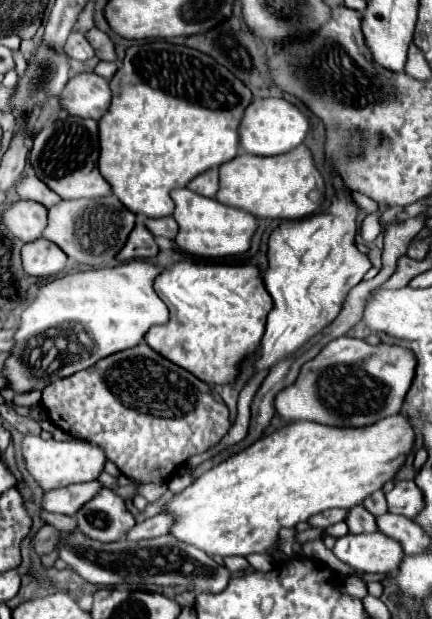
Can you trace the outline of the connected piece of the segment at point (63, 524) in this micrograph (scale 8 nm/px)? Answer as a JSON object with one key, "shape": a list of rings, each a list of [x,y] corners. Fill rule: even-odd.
{"shape":[[[40,510],[40,518],[42,518],[46,524],[52,524],[52,526],[54,526],[56,530],[60,530],[60,532],[66,532],[66,528],[76,528],[72,516],[52,514],[52,512],[46,512],[46,510]]]}

